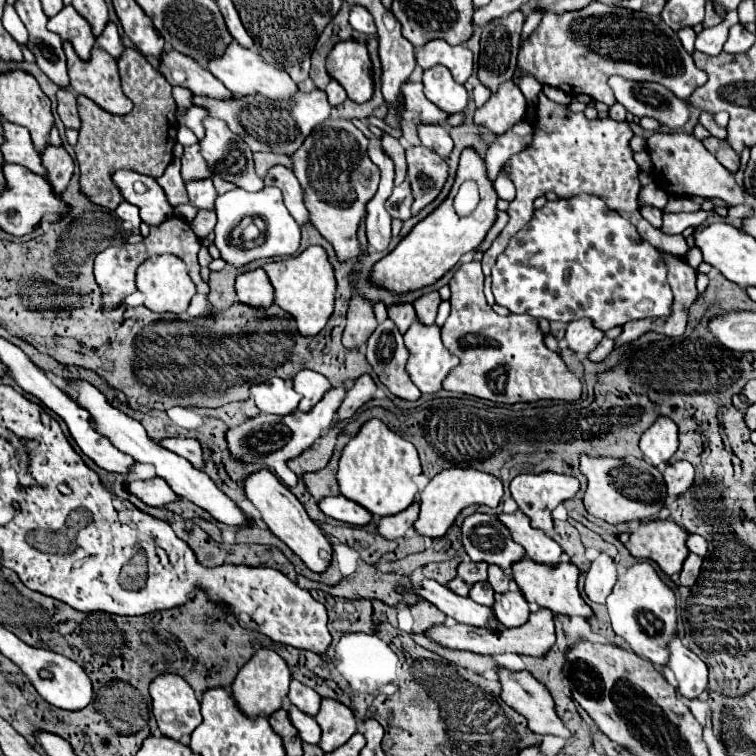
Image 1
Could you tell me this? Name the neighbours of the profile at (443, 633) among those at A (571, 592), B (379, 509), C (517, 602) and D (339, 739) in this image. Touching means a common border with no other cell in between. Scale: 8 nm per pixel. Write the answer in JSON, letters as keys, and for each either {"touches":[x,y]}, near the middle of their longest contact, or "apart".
{"A":{"touches":[548,609]},"B":"apart","C":{"touches":[519,625]},"D":"apart"}

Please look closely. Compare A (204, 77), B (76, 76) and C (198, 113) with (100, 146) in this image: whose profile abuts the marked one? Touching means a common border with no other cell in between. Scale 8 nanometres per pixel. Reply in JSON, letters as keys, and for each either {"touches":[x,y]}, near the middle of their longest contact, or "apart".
{"A":{"touches":[165,77]},"B":{"touches":[123,92]},"C":{"touches":[177,120]}}

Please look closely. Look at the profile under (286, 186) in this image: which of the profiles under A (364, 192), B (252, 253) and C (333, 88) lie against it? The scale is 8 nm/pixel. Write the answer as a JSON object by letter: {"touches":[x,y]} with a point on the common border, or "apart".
{"A":{"touches":[302,193]},"B":{"touches":[285,203]},"C":"apart"}

